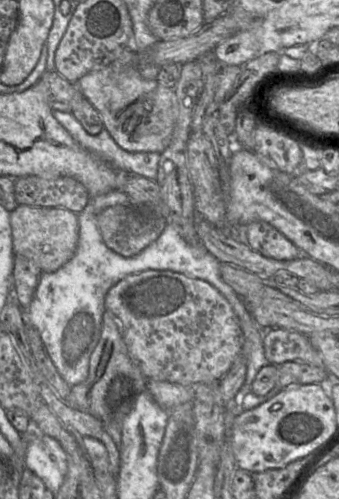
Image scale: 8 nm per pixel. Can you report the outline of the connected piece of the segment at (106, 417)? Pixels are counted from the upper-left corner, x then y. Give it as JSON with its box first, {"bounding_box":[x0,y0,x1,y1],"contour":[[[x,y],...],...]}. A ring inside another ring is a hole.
{"bounding_box":[67,310,148,427],"contour":[[[105,310],[100,340],[90,357],[87,379],[71,388],[67,403],[100,420],[105,427],[113,420],[124,420],[134,407],[138,396],[146,390],[148,379],[131,358],[122,335],[122,322],[111,311]]]}

